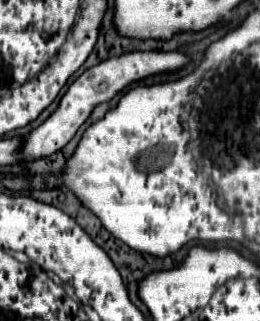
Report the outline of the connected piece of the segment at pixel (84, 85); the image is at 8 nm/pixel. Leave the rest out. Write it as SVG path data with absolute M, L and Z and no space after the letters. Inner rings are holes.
M129 52L129 54L121 54L121 56L111 56L107 60L103 60L101 64L85 70L65 92L65 96L61 98L61 104L57 106L57 110L35 130L31 130L29 134L25 134L25 142L21 146L21 154L23 154L23 162L35 162L41 158L47 158L55 152L59 152L79 130L79 126L89 118L89 114L93 112L93 108L99 102L111 100L117 92L121 92L125 86L129 86L131 82L143 80L151 74L159 74L159 72L169 72L169 70L177 70L179 66L183 66L187 62L185 56L181 56L179 52Z

